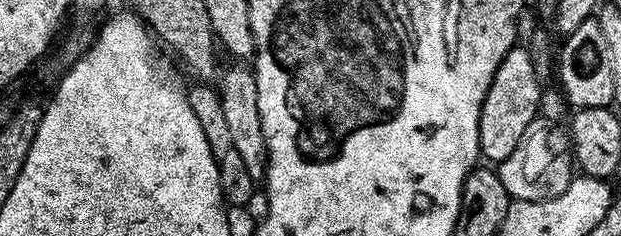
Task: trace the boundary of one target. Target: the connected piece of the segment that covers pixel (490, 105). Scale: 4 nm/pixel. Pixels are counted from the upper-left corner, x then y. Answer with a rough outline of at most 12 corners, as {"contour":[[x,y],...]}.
{"contour":[[515,45],[482,102],[478,149],[497,165],[539,118],[543,80]]}

